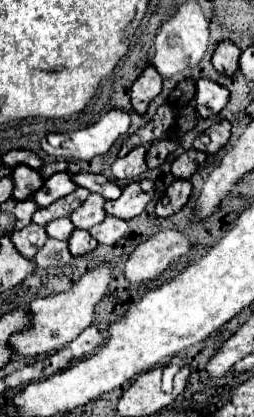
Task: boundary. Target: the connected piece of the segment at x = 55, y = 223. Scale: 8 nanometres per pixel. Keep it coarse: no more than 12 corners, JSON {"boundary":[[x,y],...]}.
{"boundary":[[69,218],[51,220],[45,226],[47,236],[67,240],[75,226]]}

